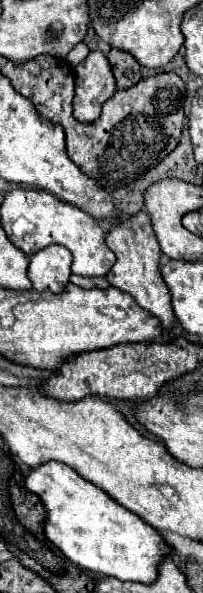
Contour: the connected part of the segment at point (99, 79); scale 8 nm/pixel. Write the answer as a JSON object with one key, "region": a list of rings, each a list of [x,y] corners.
{"region":[[[92,51],[80,65],[76,65],[74,73],[74,117],[80,123],[94,123],[100,117],[104,101],[108,101],[116,91],[116,81],[108,59],[102,51]]]}

